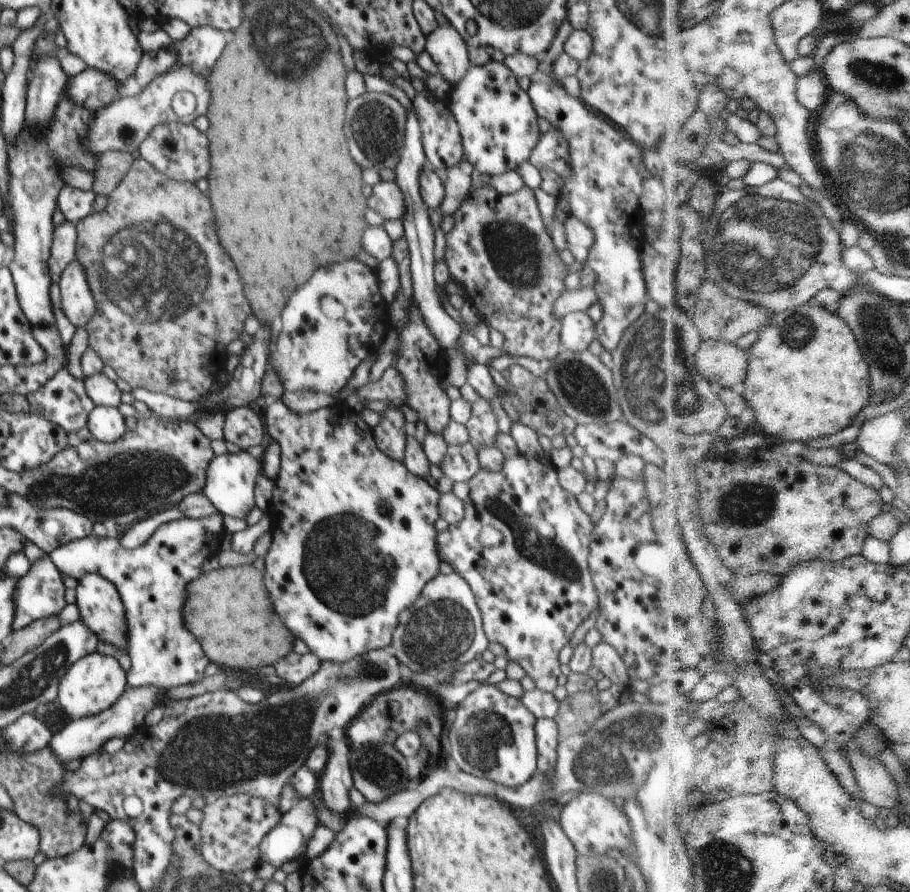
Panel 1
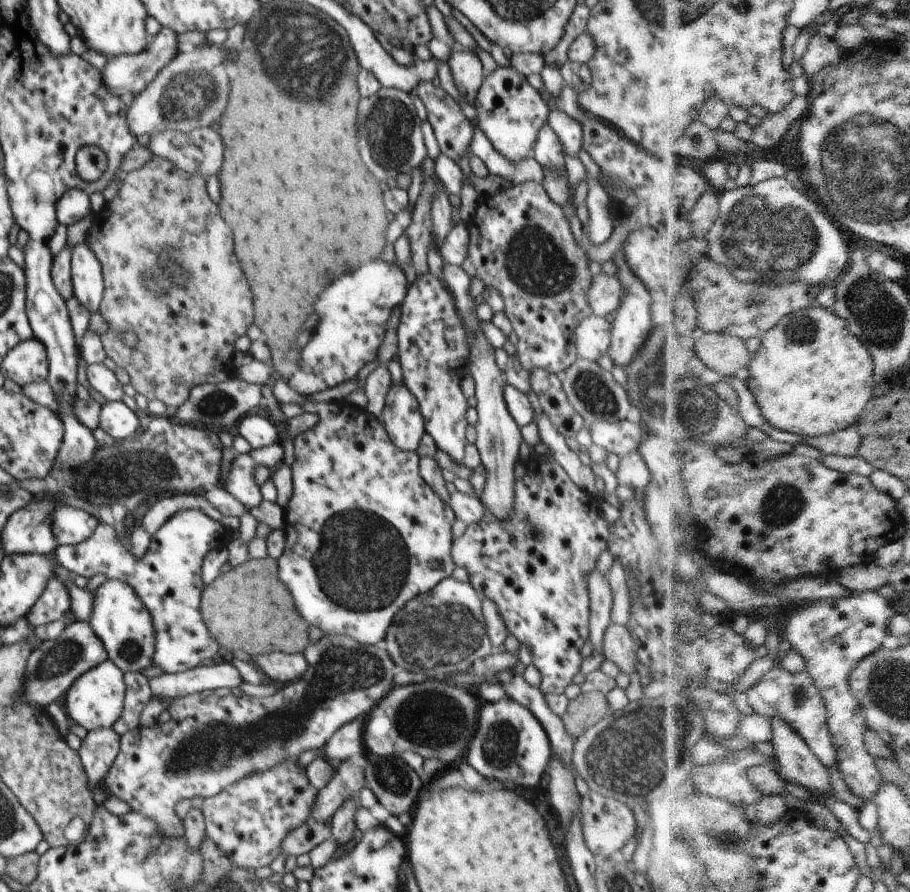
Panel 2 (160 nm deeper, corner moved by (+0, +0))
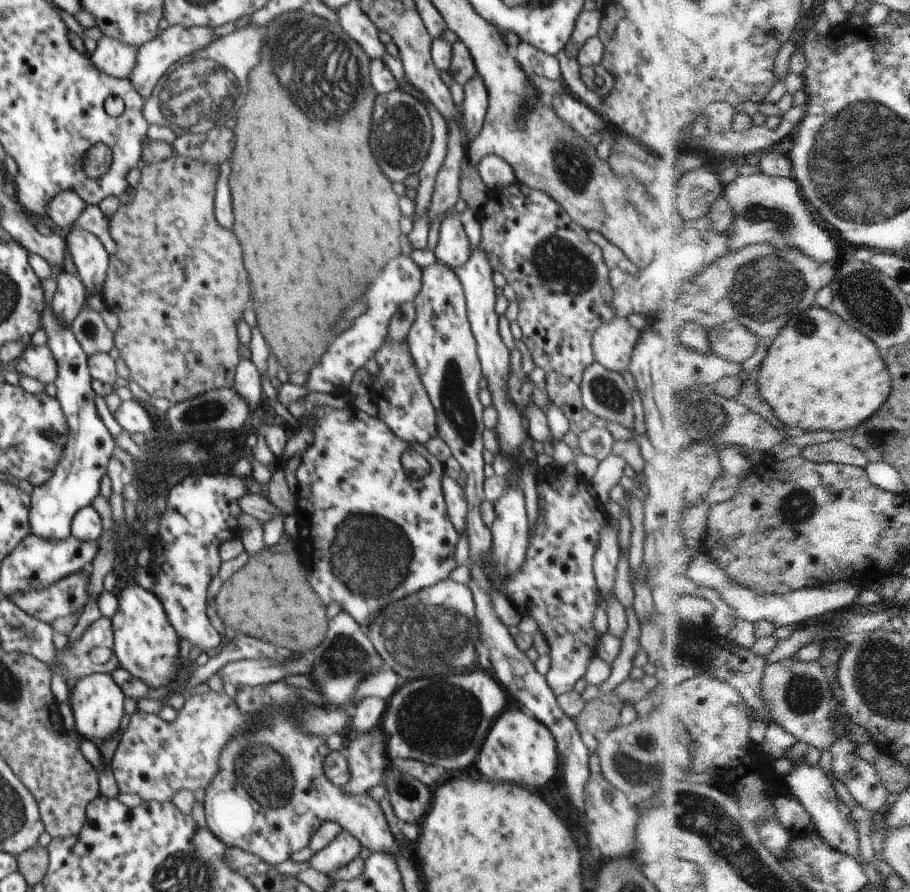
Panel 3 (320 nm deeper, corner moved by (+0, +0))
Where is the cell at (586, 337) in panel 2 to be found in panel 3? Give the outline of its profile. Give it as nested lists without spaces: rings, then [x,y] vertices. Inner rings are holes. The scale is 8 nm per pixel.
[[[618,317],[604,323],[593,334],[593,353],[595,360],[608,370],[628,372],[631,356],[639,342],[641,327],[635,328],[627,317]]]

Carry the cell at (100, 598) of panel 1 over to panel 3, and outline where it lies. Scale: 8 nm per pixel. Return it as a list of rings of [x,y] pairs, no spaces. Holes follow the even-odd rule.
[[[128,586],[118,595],[119,610],[111,618],[114,629],[113,649],[119,666],[142,679],[149,687],[162,688],[176,680],[180,661],[179,634],[167,617],[163,602],[150,591],[136,586]]]

